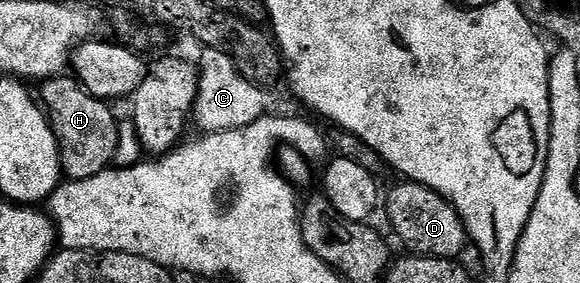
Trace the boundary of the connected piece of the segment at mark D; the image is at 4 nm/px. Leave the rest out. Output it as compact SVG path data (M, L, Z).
M399 182L391 193L386 193L385 208L387 204L387 220L391 223L393 231L399 235L408 253L429 258L453 260L462 257L462 252L469 248L469 237L463 219L457 210L441 194L423 184L414 182Z

